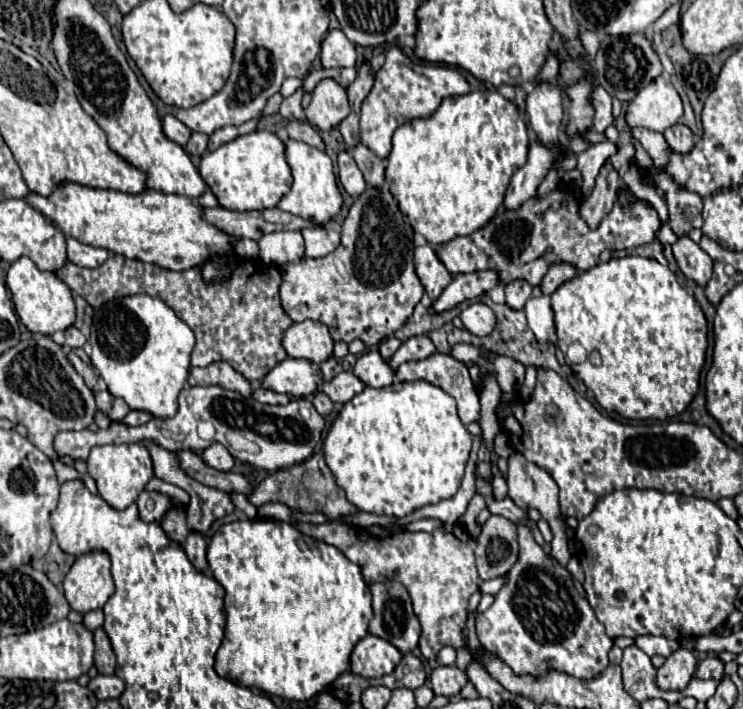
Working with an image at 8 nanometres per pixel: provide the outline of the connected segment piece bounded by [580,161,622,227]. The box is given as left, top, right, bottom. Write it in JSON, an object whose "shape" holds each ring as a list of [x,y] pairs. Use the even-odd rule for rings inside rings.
{"shape":[[[606,161],[604,167],[600,169],[600,175],[596,177],[594,191],[590,193],[590,197],[580,209],[580,215],[584,217],[584,221],[588,221],[588,225],[596,227],[602,221],[602,217],[608,215],[608,209],[612,209],[620,185],[622,185],[622,179],[618,171],[614,171],[612,163]]]}

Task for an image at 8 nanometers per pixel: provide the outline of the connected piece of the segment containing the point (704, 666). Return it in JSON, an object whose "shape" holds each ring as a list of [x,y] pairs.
{"shape":[[[706,657],[704,661],[700,661],[698,669],[696,669],[696,677],[698,679],[720,679],[724,673],[724,663],[718,657]]]}

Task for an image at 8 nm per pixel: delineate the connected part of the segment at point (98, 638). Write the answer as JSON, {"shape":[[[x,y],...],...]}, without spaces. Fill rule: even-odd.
{"shape":[[[96,629],[94,631],[94,643],[96,643],[96,653],[94,653],[94,665],[98,669],[98,673],[102,675],[112,675],[116,669],[116,657],[110,645],[108,635],[104,633],[104,629]]]}

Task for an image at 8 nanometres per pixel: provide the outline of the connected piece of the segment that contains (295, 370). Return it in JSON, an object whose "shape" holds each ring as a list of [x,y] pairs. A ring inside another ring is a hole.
{"shape":[[[286,357],[264,375],[260,385],[264,389],[284,393],[290,397],[308,397],[318,389],[320,383],[322,373],[314,371],[310,361],[296,361],[292,357]]]}

